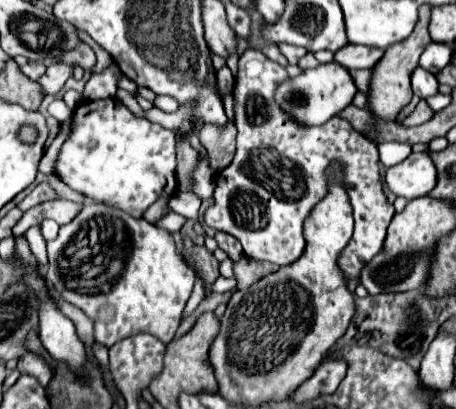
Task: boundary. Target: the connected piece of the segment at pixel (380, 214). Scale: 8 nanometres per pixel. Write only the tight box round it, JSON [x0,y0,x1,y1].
[203,50,395,282]

